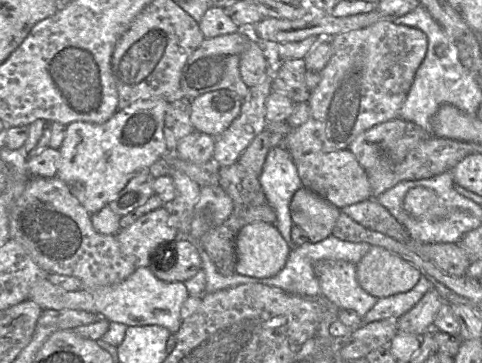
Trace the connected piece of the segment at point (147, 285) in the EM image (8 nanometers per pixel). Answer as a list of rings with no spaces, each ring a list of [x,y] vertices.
[[[149,267],[136,268],[126,280],[107,287],[92,290],[68,292],[50,283],[47,277],[39,279],[30,289],[28,300],[49,310],[84,311],[105,318],[110,323],[120,323],[127,327],[161,326],[175,334],[183,322],[180,311],[189,297],[185,284],[168,283],[158,280]]]

